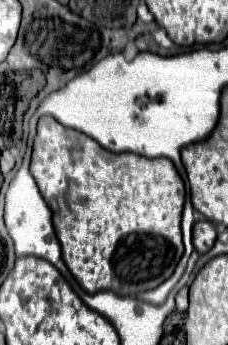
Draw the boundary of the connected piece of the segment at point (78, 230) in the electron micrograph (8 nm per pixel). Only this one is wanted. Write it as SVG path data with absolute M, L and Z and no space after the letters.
M41 117L37 123L37 135L33 141L33 153L31 153L31 175L45 199L45 203L49 205L51 213L53 213L53 227L57 231L57 239L61 243L61 253L63 253L63 261L67 265L67 269L71 271L71 275L77 279L77 283L87 291L87 293L97 293L97 291L113 291L117 295L127 295L127 297L135 297L141 291L149 291L157 285L161 285L165 279L169 279L169 275L175 271L175 265L179 263L181 255L183 255L183 241L181 241L181 211L183 211L183 203L185 203L185 185L175 169L175 165L165 159L147 159L135 153L109 153L107 149L103 149L97 141L93 141L91 137L87 137L85 133L73 131L63 127L59 121L55 121L53 117Z

